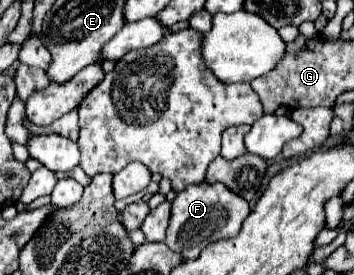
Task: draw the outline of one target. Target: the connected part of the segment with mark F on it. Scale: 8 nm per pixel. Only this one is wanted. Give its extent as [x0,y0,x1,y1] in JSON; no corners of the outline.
[164,183,250,259]

